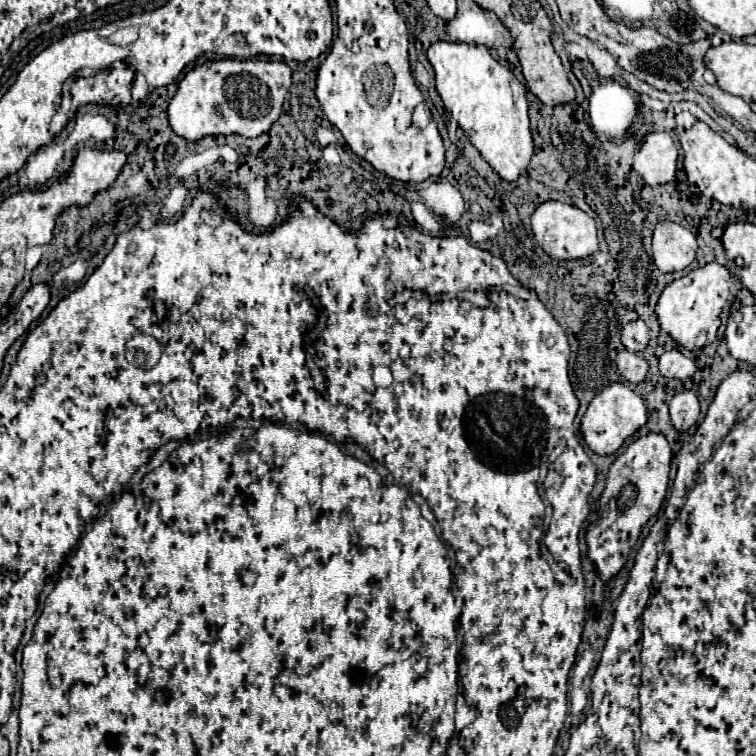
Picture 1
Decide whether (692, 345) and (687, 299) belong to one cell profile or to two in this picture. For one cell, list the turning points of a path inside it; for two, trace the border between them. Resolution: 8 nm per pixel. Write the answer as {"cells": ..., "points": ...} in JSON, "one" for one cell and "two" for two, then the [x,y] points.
{"cells":"one","points":[[684,330]]}

